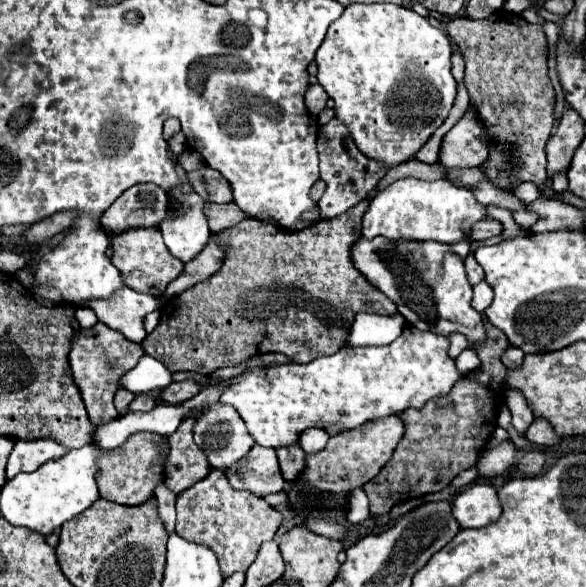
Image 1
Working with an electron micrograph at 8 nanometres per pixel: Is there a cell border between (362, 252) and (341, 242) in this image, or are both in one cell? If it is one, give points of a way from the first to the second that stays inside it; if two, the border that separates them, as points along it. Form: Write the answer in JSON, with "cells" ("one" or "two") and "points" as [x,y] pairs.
{"cells":"two","points":[[362,236],[352,245],[350,253],[352,263],[374,287],[377,287],[397,305],[399,312]]}

